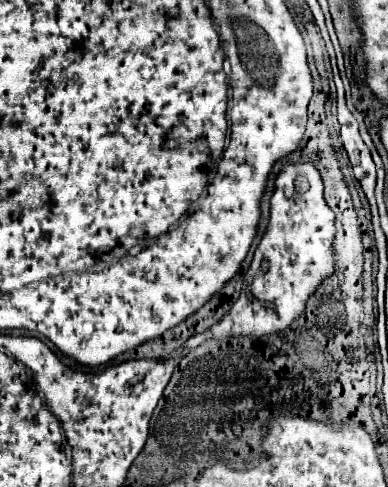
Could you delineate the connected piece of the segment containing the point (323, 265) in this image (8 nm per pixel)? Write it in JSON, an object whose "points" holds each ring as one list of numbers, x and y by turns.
{"points":[[286,162,278,172,274,186,270,220,254,252,252,264,244,274,246,284,242,286,240,298,210,332,192,336,186,342,186,348,194,348,212,336,264,336,284,330,302,314,308,296,316,292,322,280,334,274,334,214,322,198,318,168,312,162]]}

